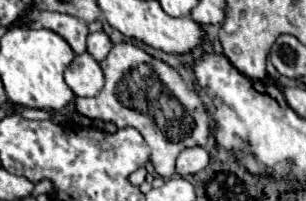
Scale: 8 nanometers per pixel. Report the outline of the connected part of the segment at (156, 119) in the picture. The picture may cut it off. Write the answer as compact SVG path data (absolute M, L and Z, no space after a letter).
M116 44L110 54L100 62L104 68L106 84L96 98L74 98L76 110L94 120L114 120L118 128L134 126L140 130L144 140L150 146L150 162L162 178L174 174L174 162L178 154L190 146L204 146L208 138L208 114L202 106L202 120L192 120L188 112L174 94L166 88L166 80L180 80L178 72L164 64L162 60L150 58L144 50L134 44Z

